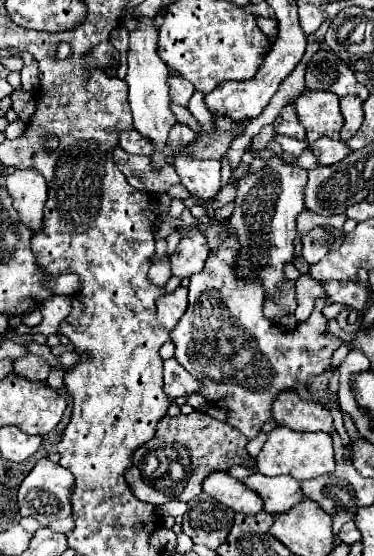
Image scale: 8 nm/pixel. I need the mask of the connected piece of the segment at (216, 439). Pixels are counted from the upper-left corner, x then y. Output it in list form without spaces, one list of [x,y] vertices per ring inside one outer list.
[[[196,410],[188,416],[180,414],[176,418],[164,416],[158,422],[156,436],[152,438],[152,442],[146,442],[140,450],[136,450],[134,466],[128,470],[126,478],[128,478],[130,486],[134,488],[136,498],[140,498],[142,502],[150,502],[154,506],[160,506],[160,504],[170,502],[170,500],[188,502],[202,492],[202,480],[214,470],[228,470],[232,466],[246,466],[248,470],[256,472],[256,460],[246,452],[246,442],[248,440],[240,432],[232,430],[232,426],[228,426],[226,422],[210,418],[206,412]]]

